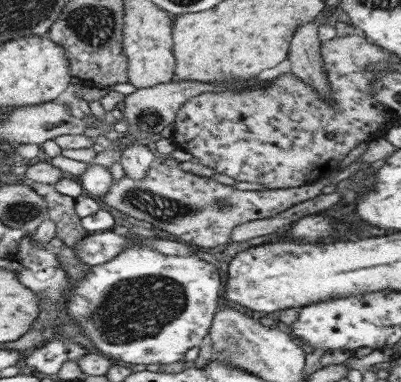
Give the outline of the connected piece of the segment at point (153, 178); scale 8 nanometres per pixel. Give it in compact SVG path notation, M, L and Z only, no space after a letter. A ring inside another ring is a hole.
M158 157L145 172L141 180L123 175L110 182L101 202L115 208L123 215L149 222L157 230L173 234L180 242L196 249L225 245L231 229L238 224L269 218L294 204L309 200L320 193L327 183L326 178L298 187L263 189L260 191L238 190L223 185L213 177L198 176L179 170L179 164L170 158Z

